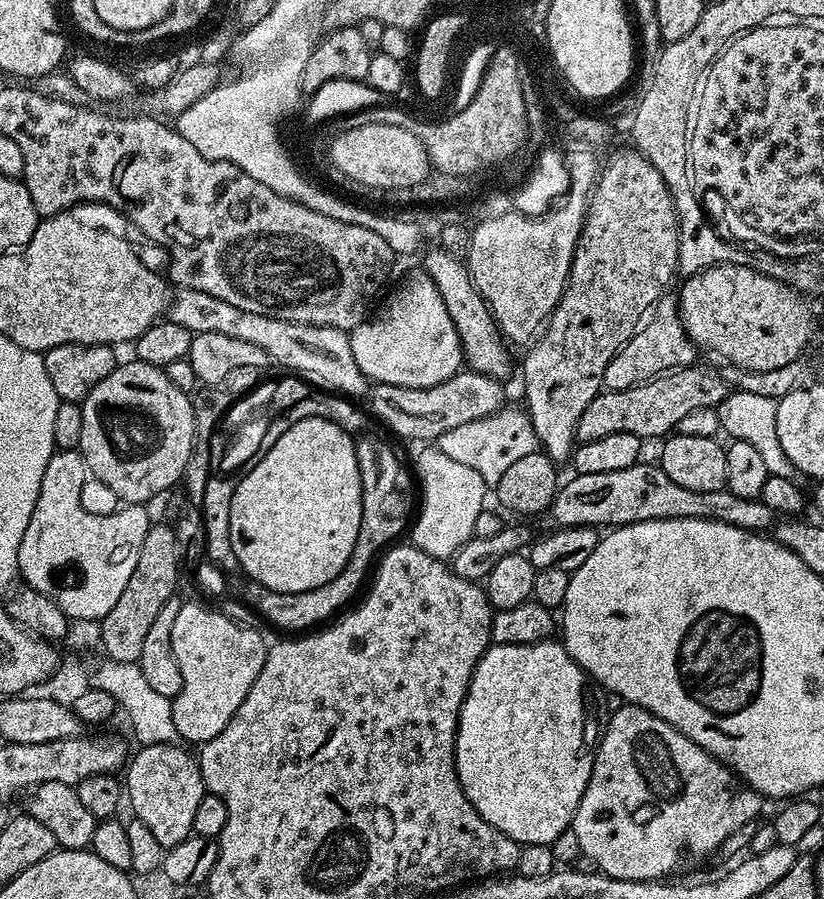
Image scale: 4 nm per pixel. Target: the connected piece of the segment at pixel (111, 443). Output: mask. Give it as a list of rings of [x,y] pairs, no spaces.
[[[135,358],[129,360],[129,364],[121,363],[110,374],[106,374],[106,378],[102,378],[102,382],[98,382],[98,386],[94,386],[94,390],[90,390],[90,394],[82,401],[82,438],[80,439],[78,451],[84,457],[85,469],[91,475],[93,472],[120,499],[120,502],[125,505],[147,505],[149,503],[148,500],[162,495],[164,491],[167,493],[169,490],[175,489],[181,483],[184,471],[188,465],[188,459],[192,453],[192,446],[196,443],[198,421],[194,418],[194,410],[192,409],[189,393],[178,390],[178,386],[174,386],[174,382],[170,382],[170,378],[164,373],[163,368],[155,368]]]

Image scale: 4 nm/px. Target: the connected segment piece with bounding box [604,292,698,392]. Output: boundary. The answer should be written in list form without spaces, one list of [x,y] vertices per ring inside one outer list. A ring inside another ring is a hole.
[[[665,293],[653,305],[650,319],[622,346],[622,350],[610,362],[604,375],[604,382],[609,392],[626,390],[645,380],[663,376],[676,368],[686,368],[697,363],[698,349],[686,334],[684,323],[679,317],[679,299],[673,293]],[[664,312],[664,322],[662,322]],[[648,324],[648,325],[647,325]]]

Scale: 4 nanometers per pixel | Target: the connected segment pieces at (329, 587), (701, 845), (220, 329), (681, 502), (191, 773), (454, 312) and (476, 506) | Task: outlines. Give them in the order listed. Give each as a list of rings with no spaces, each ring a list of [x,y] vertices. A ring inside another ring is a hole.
[[[353,558],[349,560],[347,566],[333,580],[318,586],[314,590],[306,590],[305,592],[275,592],[266,586],[252,582],[247,585],[249,587],[248,604],[254,611],[261,612],[274,627],[281,628],[284,634],[304,634],[317,626],[323,625],[325,622],[331,621],[337,613],[347,609],[357,599],[361,589],[365,587],[366,577],[369,575],[369,572],[370,564],[368,568],[366,561]]]
[[[624,704],[608,720],[604,733],[600,736],[600,745],[597,743],[594,748],[594,759],[592,761],[592,773],[590,782],[578,802],[578,810],[572,819],[571,831],[578,834],[578,846],[581,853],[597,863],[599,871],[612,880],[651,880],[653,882],[663,881],[687,856],[708,856],[712,851],[720,850],[726,838],[730,834],[745,825],[746,822],[757,819],[761,814],[760,793],[748,787],[732,769],[726,767],[721,760],[716,760],[702,746],[690,742],[686,734],[674,730],[674,726],[667,724],[662,718],[650,714],[637,704]]]
[[[177,287],[166,309],[167,319],[178,326],[186,326],[192,333],[213,332],[226,334],[230,338],[242,338],[250,346],[258,346],[273,365],[281,364],[284,370],[308,381],[317,390],[327,390],[332,394],[343,394],[348,398],[357,398],[369,391],[370,381],[358,370],[354,354],[350,350],[349,333],[330,326],[310,326],[295,324],[266,314],[250,314],[250,310],[238,310],[214,294],[202,294],[202,290],[190,290]]]
[[[637,462],[626,466],[626,470],[609,470],[603,474],[582,474],[576,472],[573,480],[568,480],[556,489],[556,496],[552,499],[550,517],[556,528],[587,528],[589,526],[619,526],[621,524],[633,524],[634,522],[646,522],[647,520],[673,520],[674,518],[698,518],[699,520],[713,520],[714,522],[726,522],[730,526],[738,526],[753,534],[763,533],[771,529],[774,524],[774,513],[770,506],[766,506],[763,500],[757,498],[738,498],[729,492],[727,487],[718,490],[689,490],[686,486],[678,486],[674,478],[670,478],[660,469],[659,463],[644,464]]]
[[[176,742],[145,744],[139,749],[141,752],[137,756],[135,753],[126,764],[126,800],[132,803],[131,815],[146,822],[154,838],[158,838],[166,850],[193,835],[194,810],[198,810],[198,802],[202,802],[206,795],[199,759],[193,753],[191,756],[187,747],[179,746],[184,747]]]
[[[439,246],[429,247],[423,253],[423,271],[438,286],[438,294],[442,294],[442,302],[446,302],[446,310],[450,314],[450,322],[454,322],[454,330],[458,330],[458,338],[464,345],[464,358],[467,367],[474,372],[493,376],[495,380],[503,381],[504,376],[512,372],[513,349],[506,343],[500,327],[496,324],[488,303],[474,286],[472,275],[468,273],[468,265],[457,253],[448,252]]]
[[[437,446],[417,448],[420,449],[416,452],[414,476],[418,481],[418,515],[410,528],[410,540],[418,550],[430,554],[435,560],[447,561],[468,540],[473,539],[474,522],[486,507],[486,479],[478,470],[456,462]]]

